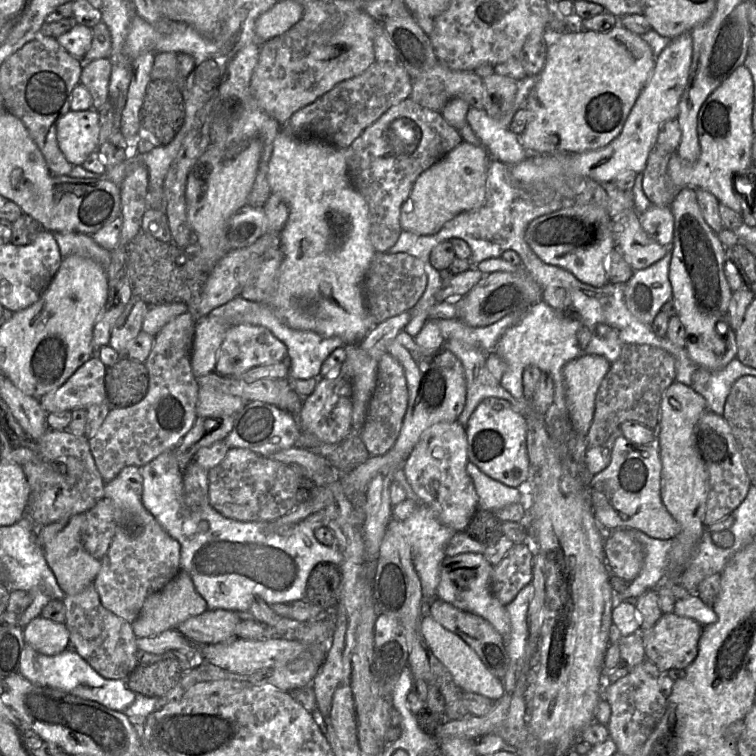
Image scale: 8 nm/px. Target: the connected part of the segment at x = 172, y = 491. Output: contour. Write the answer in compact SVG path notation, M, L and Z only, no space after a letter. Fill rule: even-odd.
M166 451L161 453L155 459L150 461L144 466L140 467L140 473L143 478L141 501L146 510L157 520L157 522L163 527L163 529L175 540L180 543L181 556L180 556L180 569L186 571L193 581L193 584L197 592L205 599L209 610L227 610L231 612L237 612L241 615L249 616L249 609L252 602L256 598L263 599L268 605L291 603L294 601L304 601L306 592L309 586L309 578L312 575L313 569L318 564L333 564L340 568L343 561L343 556L337 546L324 546L317 541L313 531L301 522L294 528L283 530L278 532L273 528L272 522L242 522L233 519L226 518L212 506L207 505L200 509L191 508L185 500L185 490L183 482L183 471L180 470L176 464L172 451Z

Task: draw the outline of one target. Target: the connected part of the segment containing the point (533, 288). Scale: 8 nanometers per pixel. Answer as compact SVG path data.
M497 271L484 274L482 280L457 302L457 318L472 327L489 326L508 314L525 311L542 300L542 288L526 271Z

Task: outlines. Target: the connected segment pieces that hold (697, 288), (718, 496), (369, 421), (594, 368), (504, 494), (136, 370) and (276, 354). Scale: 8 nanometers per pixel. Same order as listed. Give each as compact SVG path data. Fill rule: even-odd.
M681 187L669 206L674 216L674 231L668 277L676 312L685 328L686 349L697 367L718 370L737 354L728 312L733 291L724 272L725 246L704 220L694 188Z
M707 410L697 422L695 439L708 473L708 494L702 520L703 525L707 527L730 515L745 499L751 483L731 429L721 415Z
M385 353L379 360L377 384L360 437L370 455L381 456L394 447L401 432L407 404L408 387L403 366L390 353Z
M583 355L563 367L566 403L574 432L586 436L595 412L599 386L609 371L610 363L600 355Z
M471 462L467 463L466 471L473 480L479 506L482 509L494 512L509 504L521 502L522 493L518 488L492 479Z
M122 356L105 374L105 389L111 407L130 407L145 397L149 387L144 363Z
M238 325L230 327L217 352L214 373L222 377L237 378L258 366L282 362L287 357L287 348L270 330L258 325Z

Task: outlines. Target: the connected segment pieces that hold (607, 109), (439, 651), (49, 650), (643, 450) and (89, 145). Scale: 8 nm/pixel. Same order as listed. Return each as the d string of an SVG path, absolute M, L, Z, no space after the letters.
M620 24L608 31L592 31L580 28L570 28L562 33L554 34L547 48L546 63L537 75L534 86L529 91L525 106L532 112L532 118L525 130L519 135L524 149L528 154L554 154L554 153L581 153L588 150L601 148L616 138L626 122L626 119L634 106L640 92L652 73L655 65L655 55L651 47L640 37Z
M424 614L421 619L420 628L433 655L446 667L462 691L480 694L494 702L505 694L503 681L485 667L477 653L461 637L444 628L428 614Z
M43 617L33 619L24 627L23 637L27 645L47 656L58 655L70 646L66 624Z
M620 435L614 442L608 466L593 475L589 493L594 516L602 528L637 529L661 540L675 538L679 523L671 516L661 498L662 464L656 443L635 444Z
M95 109L68 111L58 120L56 129L59 148L73 166L82 166L91 153L98 151L100 124Z

